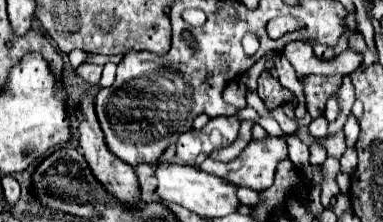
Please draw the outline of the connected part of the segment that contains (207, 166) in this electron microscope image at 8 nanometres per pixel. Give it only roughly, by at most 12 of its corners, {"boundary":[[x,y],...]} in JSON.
{"boundary":[[284,137],[252,139],[230,163],[208,157],[196,167],[230,183],[274,183],[276,165],[288,159]]}

